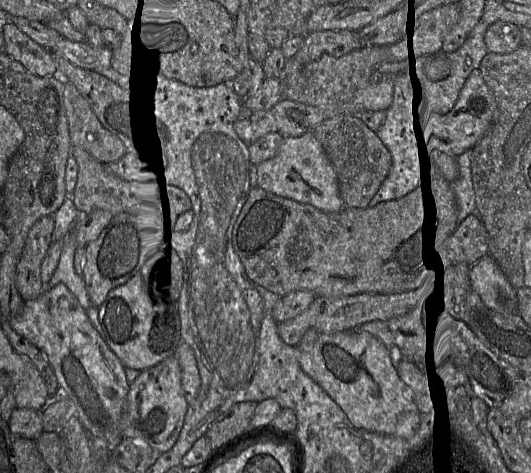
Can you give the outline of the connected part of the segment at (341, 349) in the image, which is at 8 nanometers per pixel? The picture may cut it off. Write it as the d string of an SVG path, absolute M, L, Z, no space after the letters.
M360 330L319 334L310 350L299 349L302 370L342 409L358 429L412 437L420 426L420 411L401 380L389 349L377 337Z

